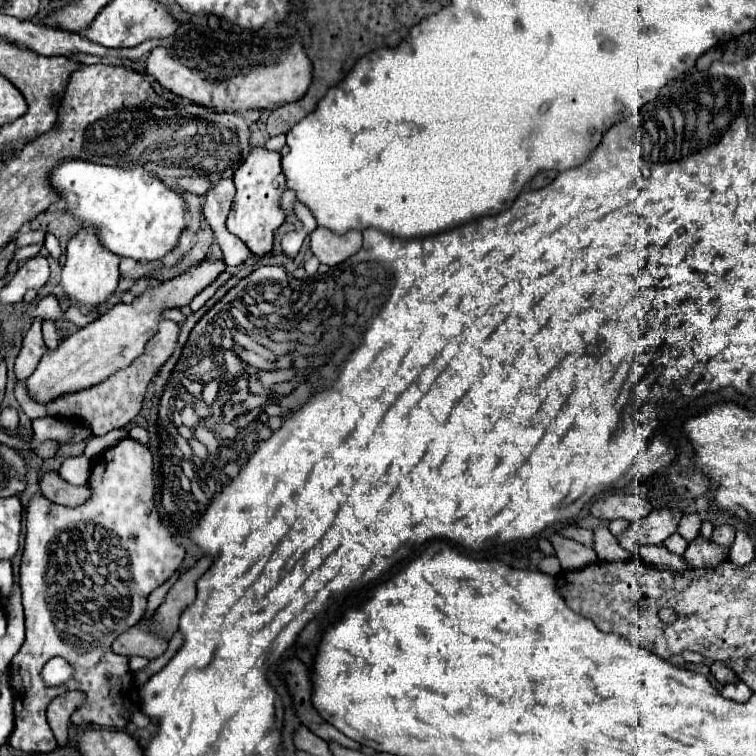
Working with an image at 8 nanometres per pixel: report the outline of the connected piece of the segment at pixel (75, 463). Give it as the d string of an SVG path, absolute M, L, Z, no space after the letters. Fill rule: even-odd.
M84 455L66 459L62 463L58 475L70 485L86 485L90 479L90 459Z

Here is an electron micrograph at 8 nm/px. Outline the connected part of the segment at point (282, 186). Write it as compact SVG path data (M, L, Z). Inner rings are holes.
M252 147L250 155L234 175L234 185L236 197L226 221L226 229L240 241L244 241L252 255L270 255L274 247L274 229L278 229L286 221L286 213L280 205L282 193L286 191L286 175L282 173L280 153L270 153L264 147Z

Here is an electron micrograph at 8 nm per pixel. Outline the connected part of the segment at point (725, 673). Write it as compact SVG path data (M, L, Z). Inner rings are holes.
M712 663L710 669L712 669L712 675L716 677L716 681L720 681L722 685L728 685L728 683L736 683L736 681L738 681L738 677L734 675L734 671L730 671L730 669L728 669L726 665L722 665L722 663Z

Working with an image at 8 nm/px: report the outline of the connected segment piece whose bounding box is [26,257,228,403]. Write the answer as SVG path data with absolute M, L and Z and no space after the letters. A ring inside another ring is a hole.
M202 259L192 265L188 271L180 273L174 279L162 281L158 287L148 287L140 293L130 305L118 303L110 311L106 311L100 319L88 323L78 329L70 337L66 337L56 351L46 351L40 359L36 371L26 379L28 395L36 403L46 403L46 399L56 399L56 395L66 395L70 391L82 391L94 387L108 379L114 371L128 367L132 359L142 355L146 343L156 335L158 323L162 321L162 313L166 309L180 309L190 305L190 301L202 293L228 265L222 259Z

